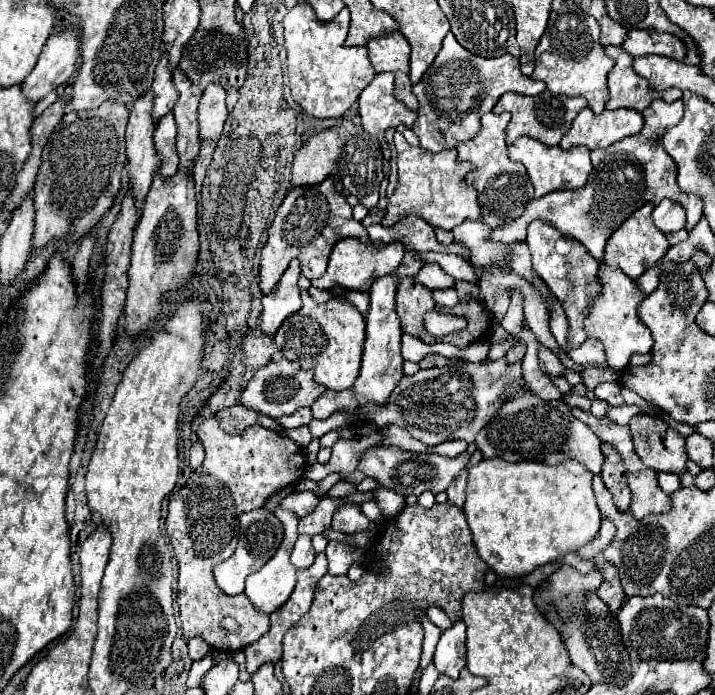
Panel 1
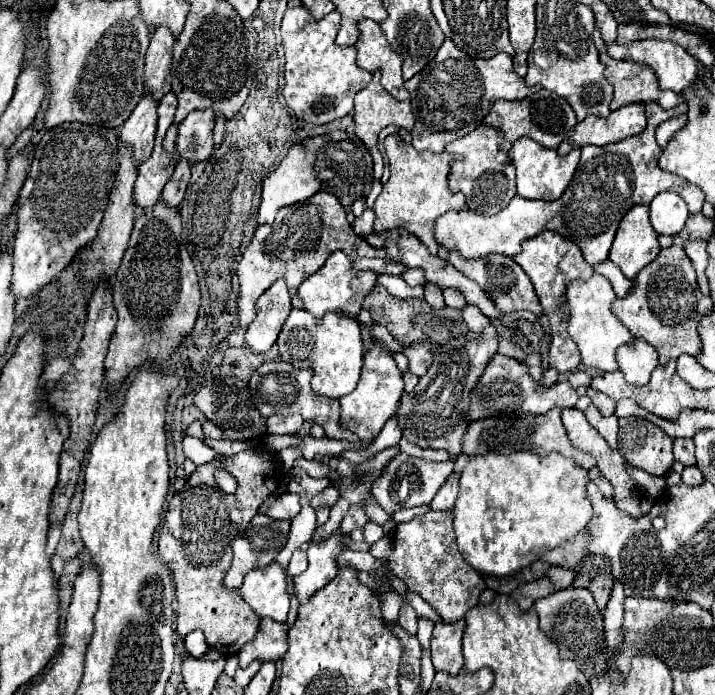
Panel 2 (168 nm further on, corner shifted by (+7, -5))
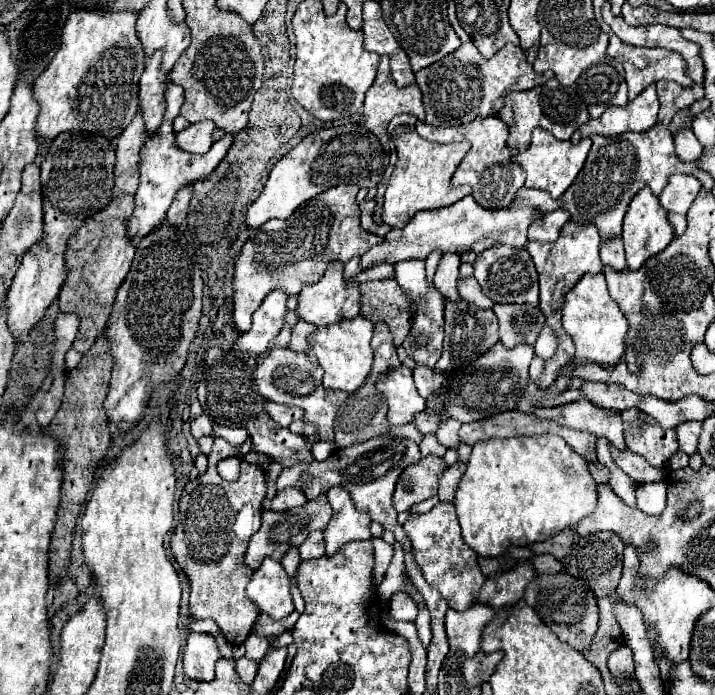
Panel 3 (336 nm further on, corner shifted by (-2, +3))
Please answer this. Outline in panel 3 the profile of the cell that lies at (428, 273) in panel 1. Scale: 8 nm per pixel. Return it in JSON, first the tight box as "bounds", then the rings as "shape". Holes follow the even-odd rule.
{"bounds":[394,260,444,368],"shape":[[[408,260],[408,262],[400,262],[394,266],[396,270],[396,282],[400,284],[400,288],[406,292],[408,300],[414,304],[416,312],[414,312],[414,320],[412,320],[412,328],[406,336],[406,340],[402,342],[406,354],[416,360],[418,364],[430,366],[434,368],[440,354],[442,354],[442,340],[444,340],[444,300],[442,294],[434,288],[434,284],[428,282],[426,272],[424,272],[424,262],[422,260]]]}

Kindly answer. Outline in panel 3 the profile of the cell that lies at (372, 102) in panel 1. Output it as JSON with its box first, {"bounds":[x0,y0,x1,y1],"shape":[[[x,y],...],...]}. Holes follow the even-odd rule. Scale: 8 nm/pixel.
{"bounds":[362,56,424,144],"shape":[[[380,56],[378,76],[374,86],[366,92],[366,100],[362,106],[364,126],[380,138],[382,144],[388,142],[388,122],[398,114],[414,114],[418,120],[424,120],[422,94],[416,84],[398,88],[390,76],[388,56]]]}

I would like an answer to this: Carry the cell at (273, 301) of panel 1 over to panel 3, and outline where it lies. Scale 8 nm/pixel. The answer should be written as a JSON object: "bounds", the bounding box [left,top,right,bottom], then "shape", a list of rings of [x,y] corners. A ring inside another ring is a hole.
{"bounds":[232,290,288,358],"shape":[[[274,290],[272,294],[268,294],[266,300],[252,316],[252,328],[236,336],[236,340],[232,342],[232,350],[246,352],[254,358],[262,356],[268,350],[270,340],[276,338],[284,326],[286,300],[288,296],[280,290]]]}

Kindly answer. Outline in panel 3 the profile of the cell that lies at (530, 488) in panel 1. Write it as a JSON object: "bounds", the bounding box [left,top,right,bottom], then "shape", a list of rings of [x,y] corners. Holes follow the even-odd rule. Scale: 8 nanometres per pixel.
{"bounds":[454,434,596,558],"shape":[[[540,434],[476,442],[472,446],[468,468],[458,484],[454,506],[464,542],[474,552],[478,552],[478,556],[496,558],[510,546],[528,546],[534,542],[542,542],[556,536],[564,528],[578,524],[584,516],[592,514],[592,510],[596,508],[596,500],[596,482],[586,470],[586,460],[576,454],[564,442],[564,438],[554,434]]]}

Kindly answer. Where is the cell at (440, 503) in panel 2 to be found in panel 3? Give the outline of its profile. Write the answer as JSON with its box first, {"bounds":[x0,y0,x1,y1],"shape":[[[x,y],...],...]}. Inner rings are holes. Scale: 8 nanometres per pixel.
{"bounds":[438,462,462,502],"shape":[[[458,462],[444,470],[444,474],[438,480],[438,498],[440,498],[440,502],[452,502],[454,500],[460,476],[462,476],[462,466]]]}

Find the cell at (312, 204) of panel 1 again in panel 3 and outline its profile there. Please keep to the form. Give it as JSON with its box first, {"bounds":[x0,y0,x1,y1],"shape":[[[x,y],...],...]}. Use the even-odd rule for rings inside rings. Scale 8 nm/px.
{"bounds":[234,184,382,332],"shape":[[[356,184],[328,188],[302,204],[288,220],[268,220],[262,228],[250,230],[244,248],[234,258],[234,324],[238,332],[250,330],[252,314],[270,292],[282,290],[294,296],[304,286],[318,282],[330,262],[348,262],[382,242],[382,236],[362,230],[356,194]]]}

